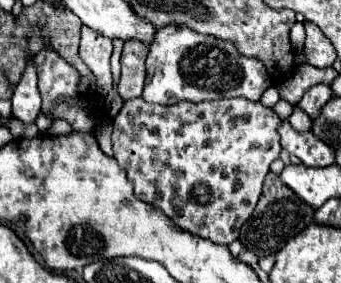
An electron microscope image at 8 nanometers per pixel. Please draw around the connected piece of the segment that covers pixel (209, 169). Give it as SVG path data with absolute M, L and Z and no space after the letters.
M142 98L124 102L114 116L112 148L118 164L134 182L134 194L160 208L176 226L214 240L216 244L232 244L240 236L242 224L252 216L258 198L262 196L262 182L270 164L280 158L278 128L282 118L260 102L246 98L210 100L210 102L178 102L172 106L146 104Z

